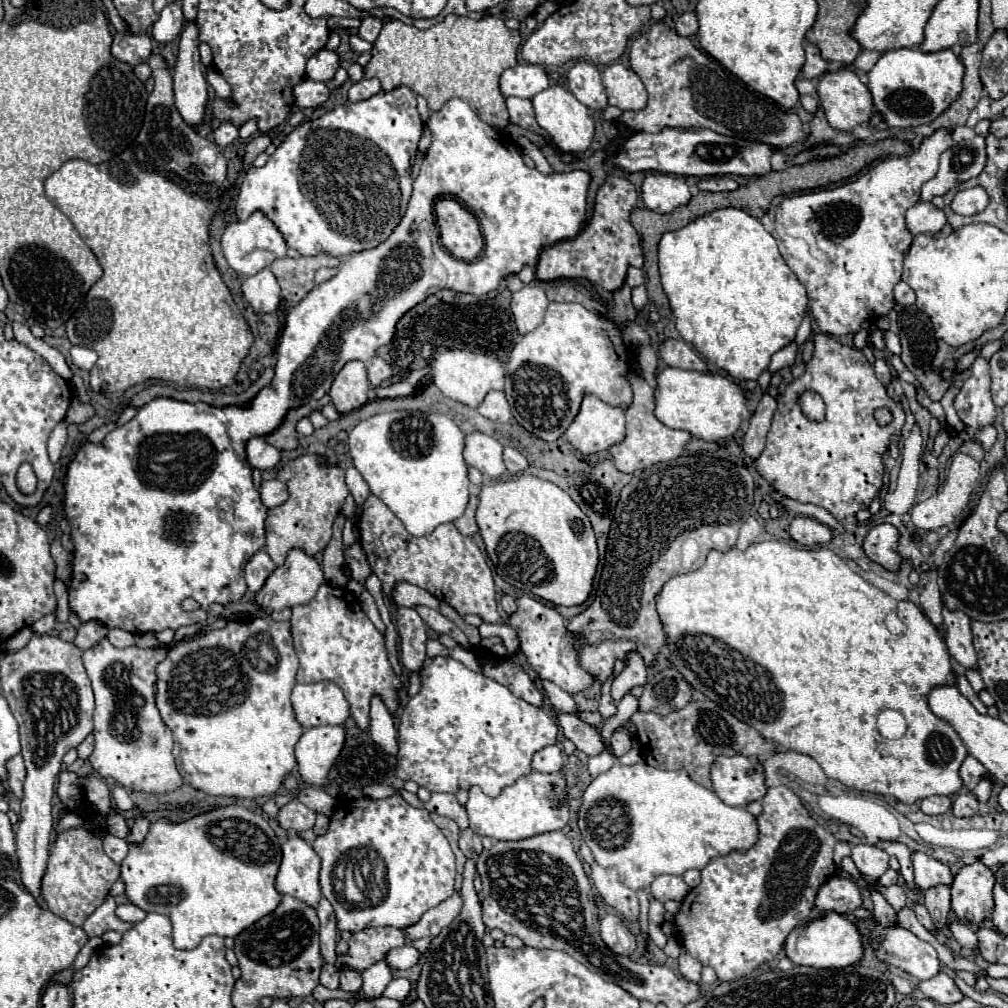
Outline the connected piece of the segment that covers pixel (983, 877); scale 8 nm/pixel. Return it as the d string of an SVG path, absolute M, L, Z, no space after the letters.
M981 860L963 866L951 884L951 910L957 920L979 926L989 918L993 912L993 884L995 876Z

